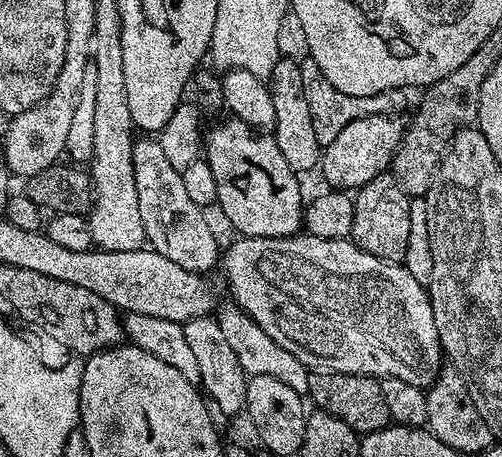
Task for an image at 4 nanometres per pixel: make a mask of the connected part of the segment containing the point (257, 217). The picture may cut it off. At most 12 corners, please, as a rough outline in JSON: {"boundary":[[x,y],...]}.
{"boundary":[[206,134],[218,210],[246,238],[301,233],[306,197],[275,137]]}

